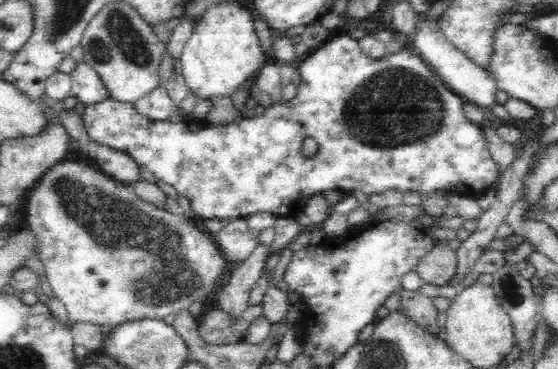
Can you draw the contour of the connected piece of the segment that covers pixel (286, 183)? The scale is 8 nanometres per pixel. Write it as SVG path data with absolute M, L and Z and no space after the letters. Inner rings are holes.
M344 34L338 36L330 42L324 42L318 48L310 51L310 55L300 62L297 71L300 72L301 82L297 87L298 92L294 98L287 100L286 103L273 104L265 110L263 115L255 114L254 117L238 118L232 124L226 126L212 126L205 121L198 122L170 122L160 120L149 120L142 116L136 109L135 103L121 103L120 101L104 98L100 102L94 104L86 104L81 116L81 120L88 134L89 140L100 145L106 145L116 151L124 152L130 158L136 161L140 168L146 168L151 172L157 180L162 180L166 184L173 186L179 196L185 196L190 201L193 217L202 221L207 218L224 218L224 220L232 220L234 218L245 218L254 214L254 212L271 212L274 218L279 217L295 217L305 206L307 200L315 194L339 188L349 193L353 188L362 190L364 194L380 194L390 188L398 188L400 192L405 193L407 190L416 190L420 194L428 194L435 190L442 192L459 193L468 197L476 197L484 194L486 190L492 189L494 180L498 178L498 167L494 163L491 154L486 145L486 136L482 134L482 128L478 124L474 124L467 120L463 113L464 98L453 93L439 78L434 75L431 68L421 60L421 57L410 50L402 50L398 54L390 54L382 56L380 59L371 59L364 55L360 49L359 43L352 35ZM311 138L318 143L318 150L314 156L304 156L300 148L302 148L304 140Z

